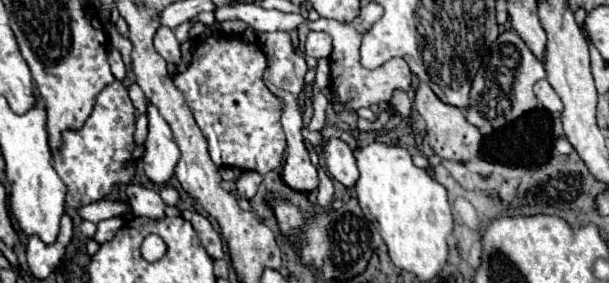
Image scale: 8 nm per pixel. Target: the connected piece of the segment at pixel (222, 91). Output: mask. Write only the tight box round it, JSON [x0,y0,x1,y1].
[173,36,287,174]

